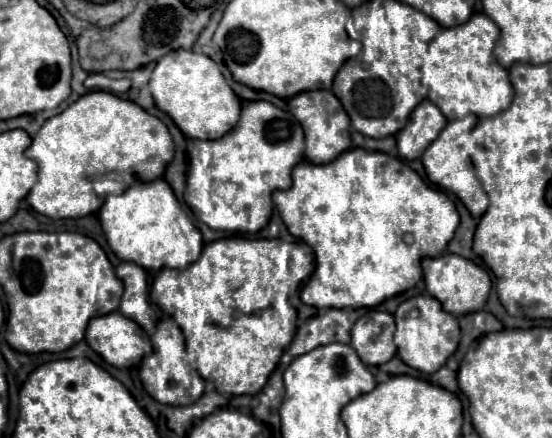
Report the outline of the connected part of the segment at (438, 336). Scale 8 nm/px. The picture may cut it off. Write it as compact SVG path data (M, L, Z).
M417 295L403 301L393 317L397 323L397 353L409 367L421 373L435 373L437 369L441 369L459 345L461 331L457 319L453 315L447 315L447 311L443 311L443 307L439 307L439 301L431 299L431 295Z

